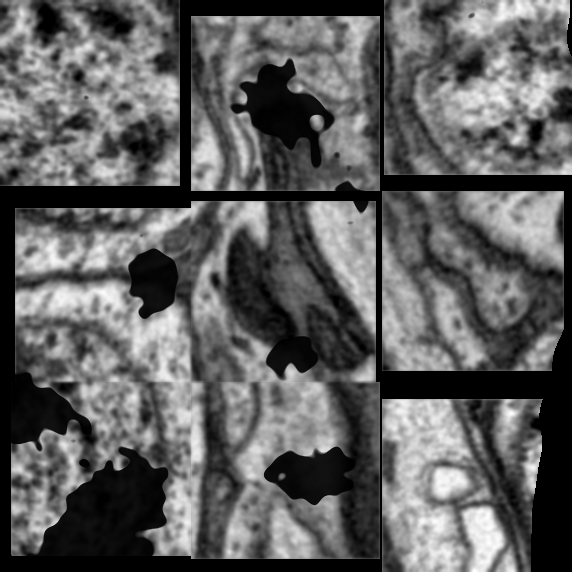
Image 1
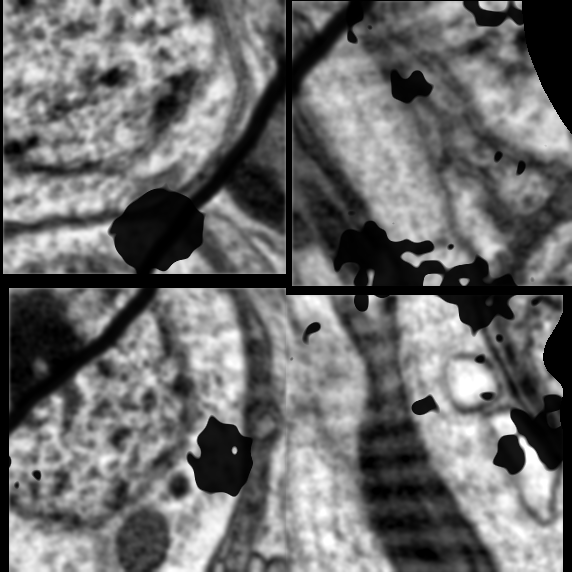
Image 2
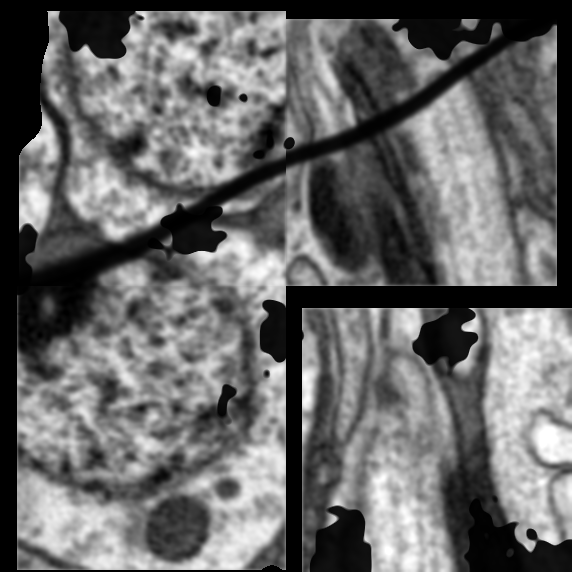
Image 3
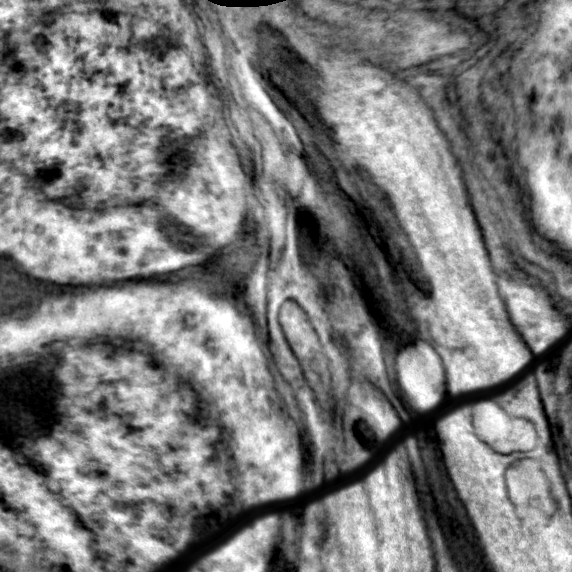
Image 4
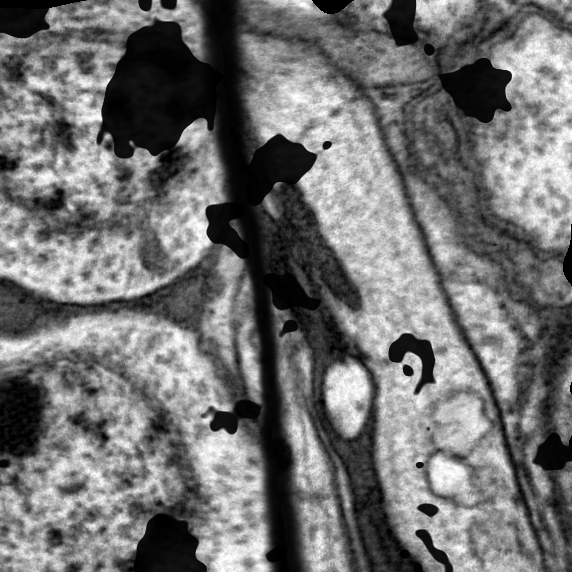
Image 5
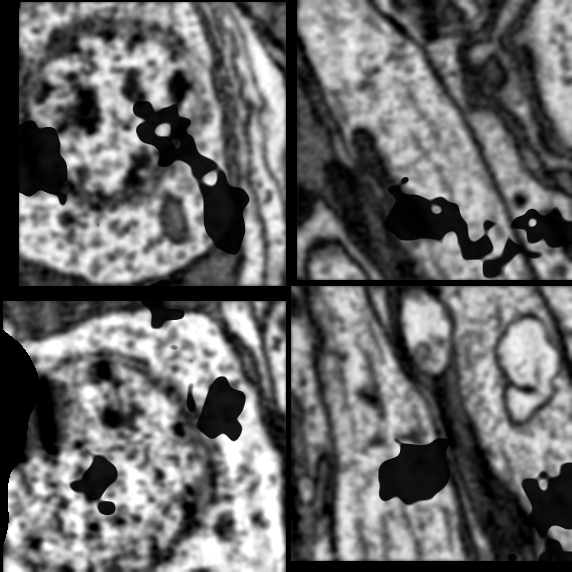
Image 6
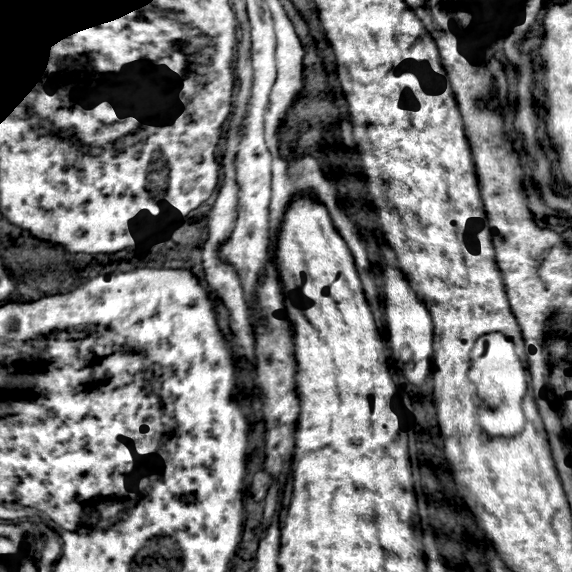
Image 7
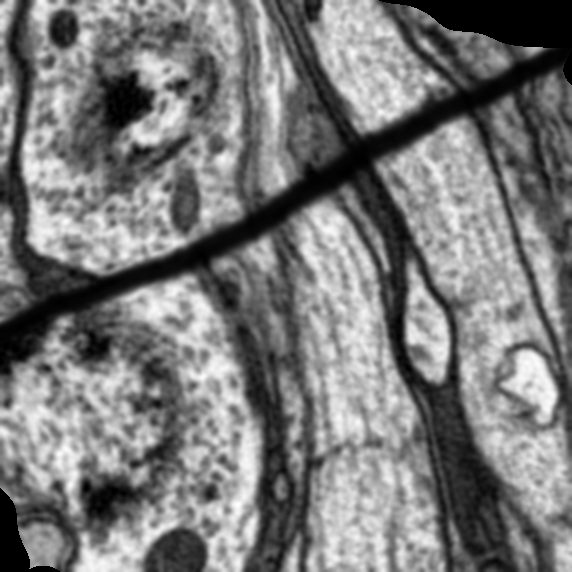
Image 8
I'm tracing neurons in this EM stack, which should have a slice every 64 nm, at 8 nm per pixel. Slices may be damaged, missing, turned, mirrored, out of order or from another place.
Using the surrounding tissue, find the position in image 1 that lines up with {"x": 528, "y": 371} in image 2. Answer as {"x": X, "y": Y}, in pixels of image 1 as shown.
{"x": 515, "y": 477}

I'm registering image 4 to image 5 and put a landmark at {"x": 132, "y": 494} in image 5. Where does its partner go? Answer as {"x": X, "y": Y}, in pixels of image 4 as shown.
{"x": 163, "y": 493}

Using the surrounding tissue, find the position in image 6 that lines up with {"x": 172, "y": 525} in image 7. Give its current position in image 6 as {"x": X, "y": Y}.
{"x": 209, "y": 559}

